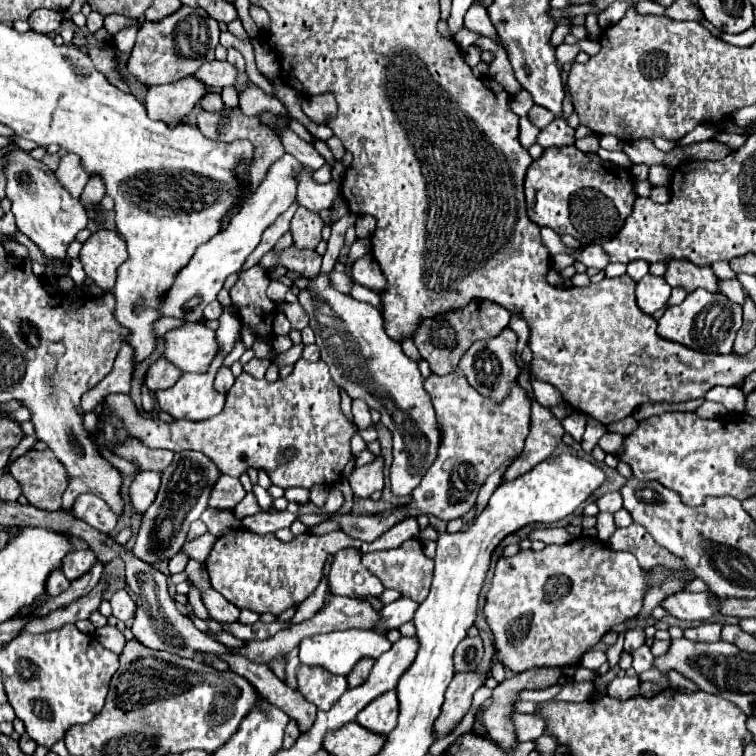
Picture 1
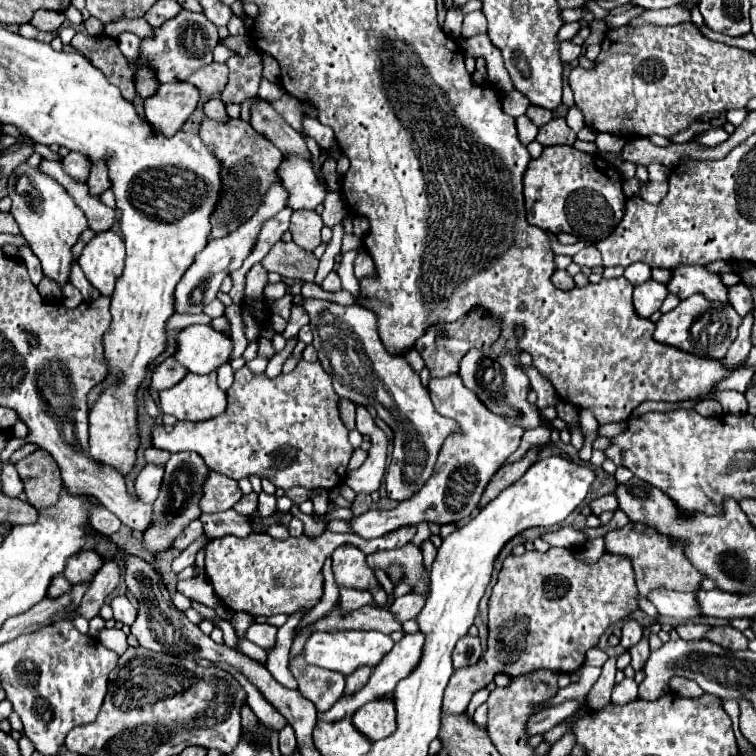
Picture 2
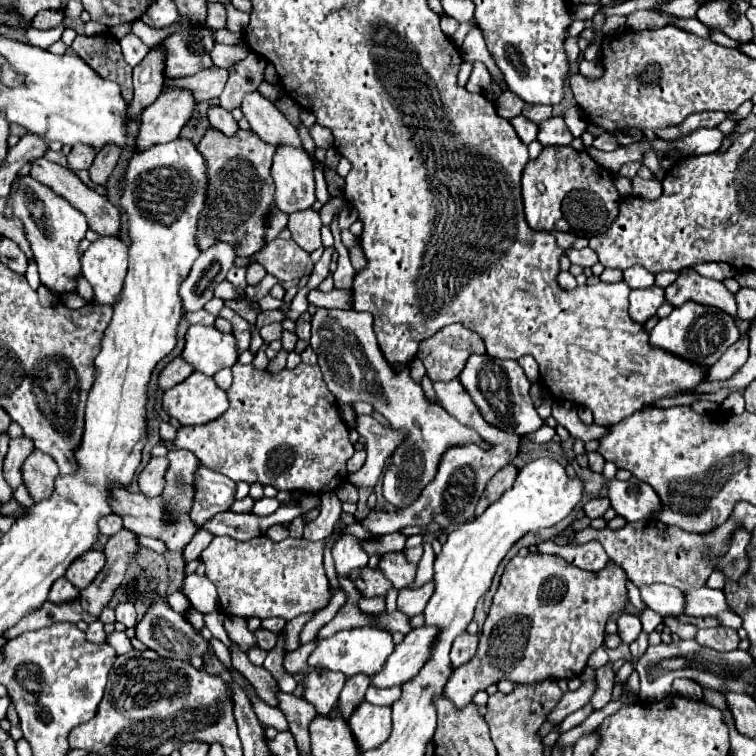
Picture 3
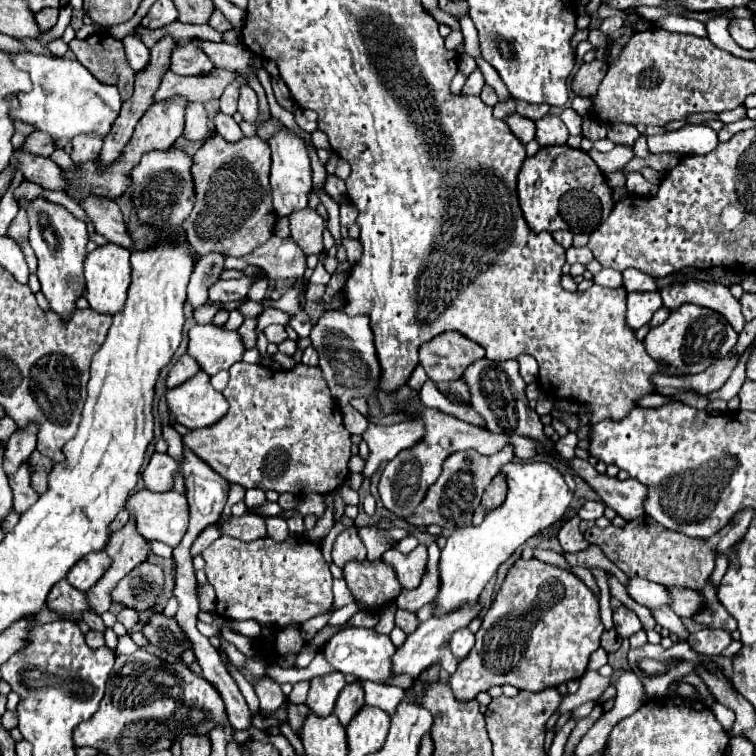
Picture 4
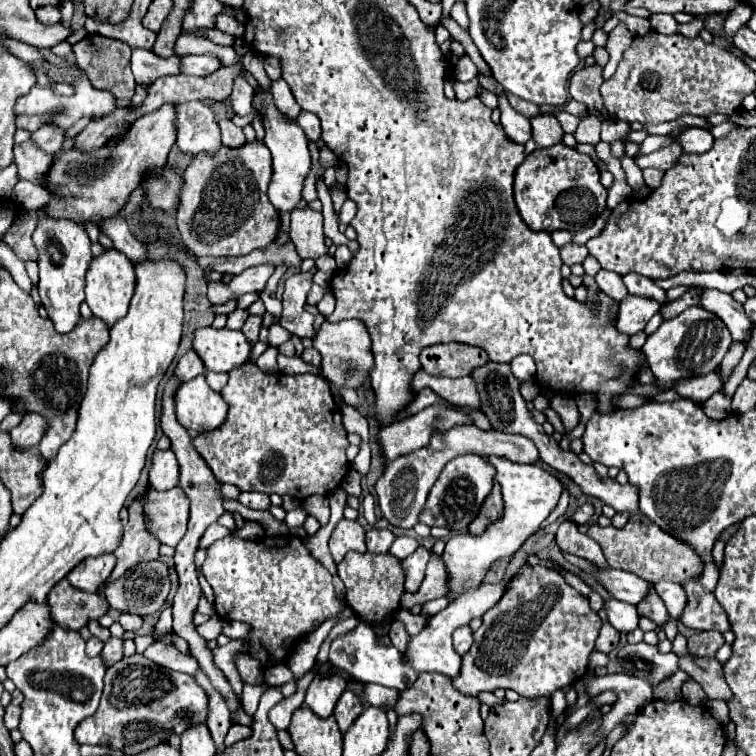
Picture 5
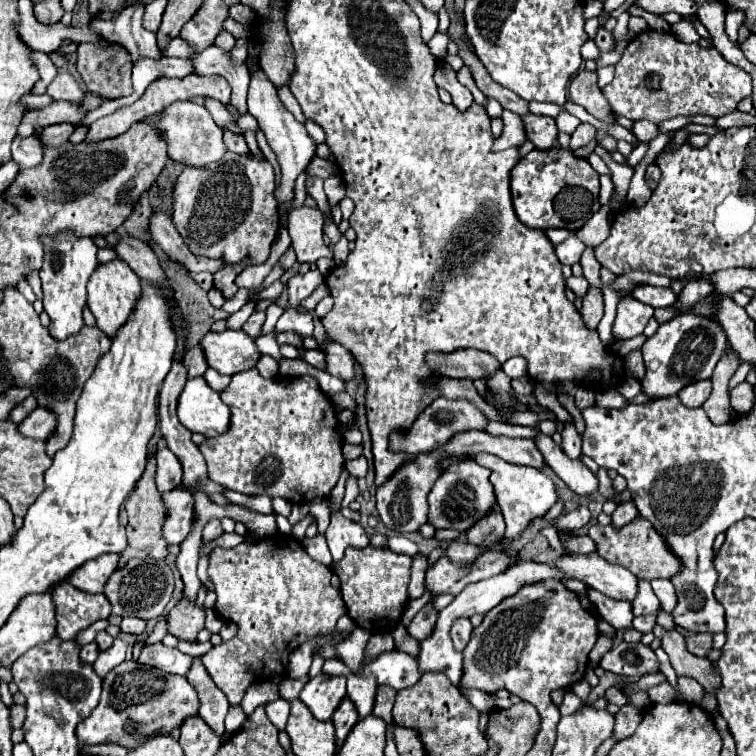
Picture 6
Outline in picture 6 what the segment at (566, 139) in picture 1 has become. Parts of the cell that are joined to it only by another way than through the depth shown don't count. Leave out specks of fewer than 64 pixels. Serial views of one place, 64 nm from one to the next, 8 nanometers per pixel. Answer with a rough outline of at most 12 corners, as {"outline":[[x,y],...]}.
{"outline":[[524,114],[526,138],[548,150],[556,144],[558,128],[550,116]]}

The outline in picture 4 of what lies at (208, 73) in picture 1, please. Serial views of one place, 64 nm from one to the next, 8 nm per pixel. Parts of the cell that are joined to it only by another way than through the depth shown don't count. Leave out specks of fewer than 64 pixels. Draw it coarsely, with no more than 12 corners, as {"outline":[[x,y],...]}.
{"outline":[[214,68],[206,76],[166,72],[154,102],[220,98],[236,72]]}

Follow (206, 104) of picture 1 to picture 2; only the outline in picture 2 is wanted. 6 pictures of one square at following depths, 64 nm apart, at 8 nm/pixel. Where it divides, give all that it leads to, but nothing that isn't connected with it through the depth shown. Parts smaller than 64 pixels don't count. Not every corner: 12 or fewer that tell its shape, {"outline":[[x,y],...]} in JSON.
{"outline":[[220,98],[204,104],[204,114],[216,122],[228,122]]}

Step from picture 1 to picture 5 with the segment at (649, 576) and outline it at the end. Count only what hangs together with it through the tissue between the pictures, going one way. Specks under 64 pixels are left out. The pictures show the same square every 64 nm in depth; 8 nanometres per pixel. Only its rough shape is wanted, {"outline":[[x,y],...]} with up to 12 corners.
{"outline":[[522,566],[452,680],[550,698],[588,670],[602,620]]}

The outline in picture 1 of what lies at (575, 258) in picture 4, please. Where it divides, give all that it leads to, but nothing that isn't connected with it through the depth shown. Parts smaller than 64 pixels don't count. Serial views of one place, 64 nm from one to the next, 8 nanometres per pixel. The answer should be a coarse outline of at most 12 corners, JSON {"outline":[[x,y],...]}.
{"outline":[[584,246],[576,260],[588,268],[604,270],[608,256],[604,256],[602,246]]}

